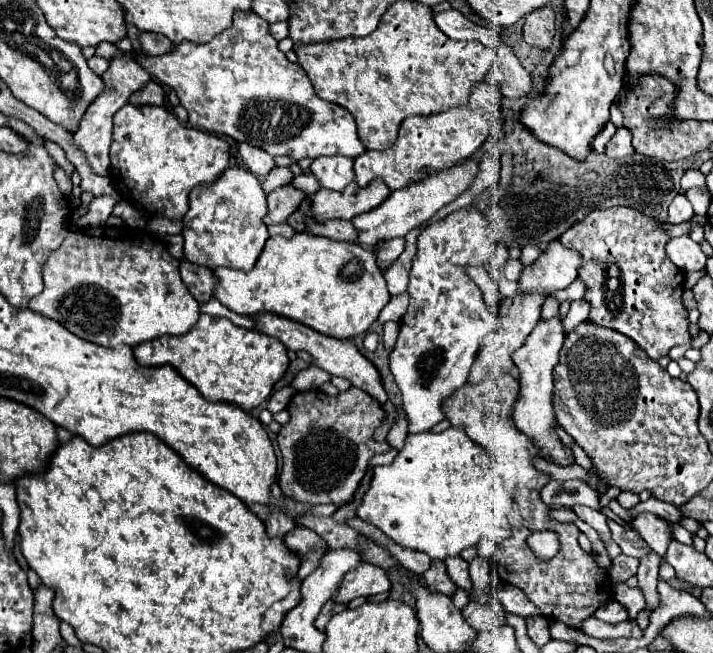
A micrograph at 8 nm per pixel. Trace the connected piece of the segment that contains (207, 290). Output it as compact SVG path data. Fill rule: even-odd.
M186 259L180 261L180 275L188 291L196 297L198 303L206 303L212 299L212 289L214 289L214 275L206 267L190 265Z

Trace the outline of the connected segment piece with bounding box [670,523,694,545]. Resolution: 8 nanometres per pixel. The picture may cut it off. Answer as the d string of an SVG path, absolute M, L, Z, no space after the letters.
M670 523L670 527L672 527L674 539L683 544L692 545L694 535L692 532L687 531L677 523Z

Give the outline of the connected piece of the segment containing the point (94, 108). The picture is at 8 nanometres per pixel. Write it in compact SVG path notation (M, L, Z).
M126 53L124 57L114 57L114 61L110 61L110 67L102 73L102 81L104 81L104 91L92 101L92 105L86 109L86 115L80 123L80 129L74 133L74 141L80 145L80 149L86 153L94 173L110 177L110 159L108 159L108 149L112 143L112 117L114 113L124 107L128 103L128 97L138 91L142 85L146 85L150 81L150 73L130 55Z

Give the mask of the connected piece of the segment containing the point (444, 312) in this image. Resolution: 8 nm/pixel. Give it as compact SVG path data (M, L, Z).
M460 209L432 223L418 237L418 253L410 271L410 307L400 319L400 333L390 353L390 369L402 391L410 433L428 431L444 419L442 399L468 381L468 373L488 333L498 329L498 315L490 313L482 291L464 273L466 265L496 262L503 266L509 250L498 243L500 229L484 213Z

